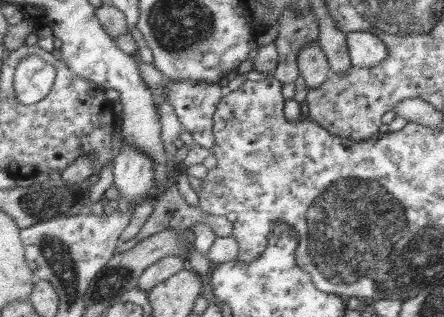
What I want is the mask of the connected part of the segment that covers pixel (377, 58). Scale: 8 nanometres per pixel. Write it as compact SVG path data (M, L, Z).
M363 31L346 33L350 61L359 68L371 68L379 64L388 53L385 43L374 34Z

